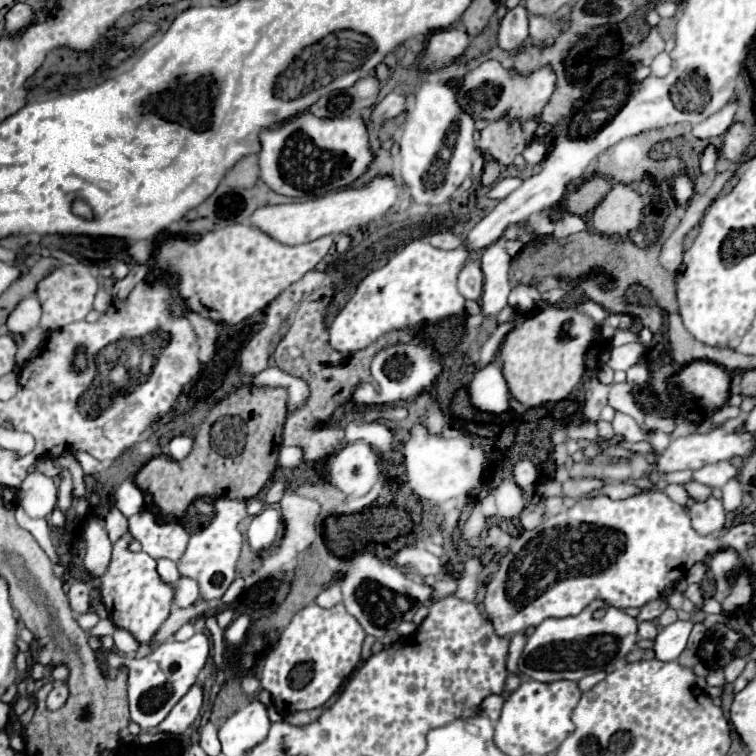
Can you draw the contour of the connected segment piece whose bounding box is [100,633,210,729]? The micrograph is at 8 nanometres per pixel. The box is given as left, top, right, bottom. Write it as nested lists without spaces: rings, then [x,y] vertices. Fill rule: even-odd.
[[[196,633],[188,641],[166,641],[152,655],[144,659],[124,657],[114,651],[112,637],[100,637],[102,651],[112,669],[126,667],[128,671],[128,701],[130,701],[130,719],[142,729],[154,729],[160,721],[166,719],[170,709],[186,695],[186,691],[196,683],[198,673],[202,671],[206,657],[210,653],[210,641],[204,633]]]

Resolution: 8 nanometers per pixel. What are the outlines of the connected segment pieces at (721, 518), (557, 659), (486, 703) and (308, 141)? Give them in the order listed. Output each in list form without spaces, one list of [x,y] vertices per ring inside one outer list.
[[[712,495],[706,501],[694,501],[694,505],[690,507],[690,519],[696,533],[710,535],[724,529],[726,511],[722,507],[722,501]]]
[[[594,601],[576,617],[542,621],[526,639],[526,647],[518,659],[520,673],[534,681],[548,683],[548,681],[558,681],[558,679],[580,681],[584,675],[594,673],[596,669],[604,667],[608,661],[610,665],[622,667],[626,663],[624,661],[626,655],[636,645],[638,619],[614,607],[610,607],[602,619],[594,619],[592,613],[598,607],[602,607],[602,603]]]
[[[488,695],[488,697],[482,701],[480,711],[482,711],[482,713],[486,713],[486,715],[490,717],[490,721],[492,721],[492,723],[496,723],[496,721],[498,721],[498,717],[500,717],[502,703],[504,703],[504,697],[502,697],[502,695]]]
[[[300,113],[276,129],[260,133],[260,147],[258,165],[260,165],[260,179],[276,193],[288,197],[320,197],[326,191],[336,191],[340,187],[348,187],[354,183],[372,163],[372,153],[368,151],[368,131],[362,119],[320,119],[312,113]]]

